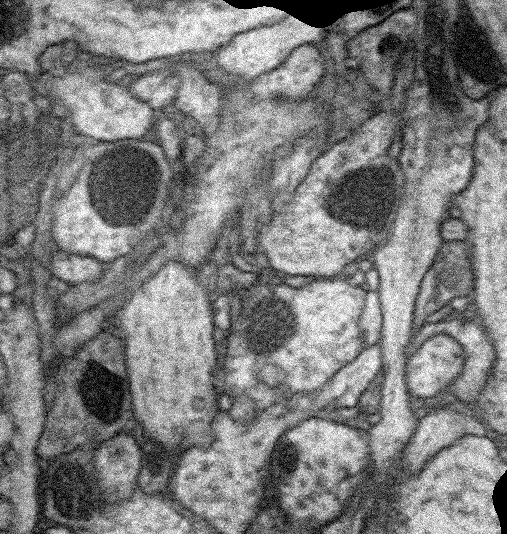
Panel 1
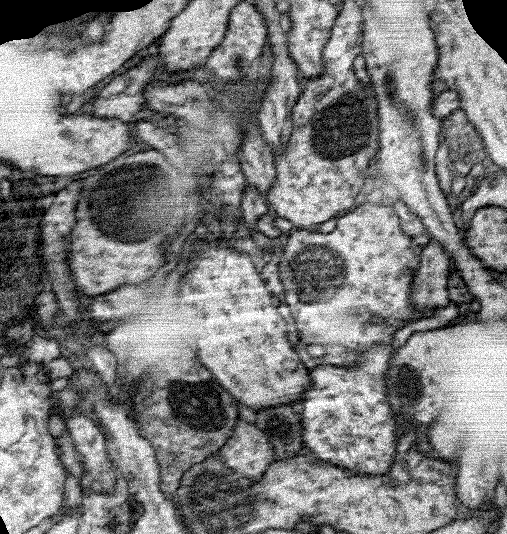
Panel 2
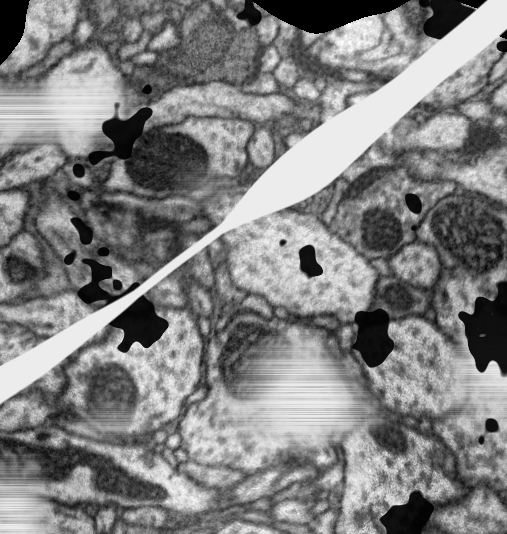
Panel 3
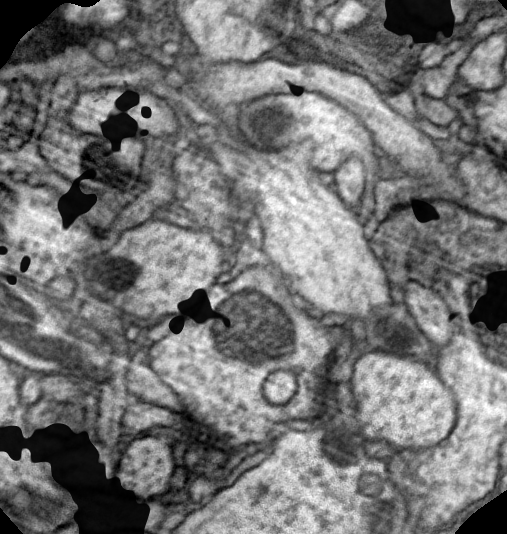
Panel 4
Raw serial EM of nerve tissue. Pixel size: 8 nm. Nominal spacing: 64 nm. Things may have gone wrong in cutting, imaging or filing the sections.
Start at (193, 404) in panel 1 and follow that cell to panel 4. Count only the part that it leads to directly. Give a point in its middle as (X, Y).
(318, 244)

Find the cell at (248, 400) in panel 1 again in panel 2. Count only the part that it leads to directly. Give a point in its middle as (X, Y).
(338, 354)

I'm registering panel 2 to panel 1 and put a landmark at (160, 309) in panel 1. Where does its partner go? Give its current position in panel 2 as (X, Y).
(216, 299)

